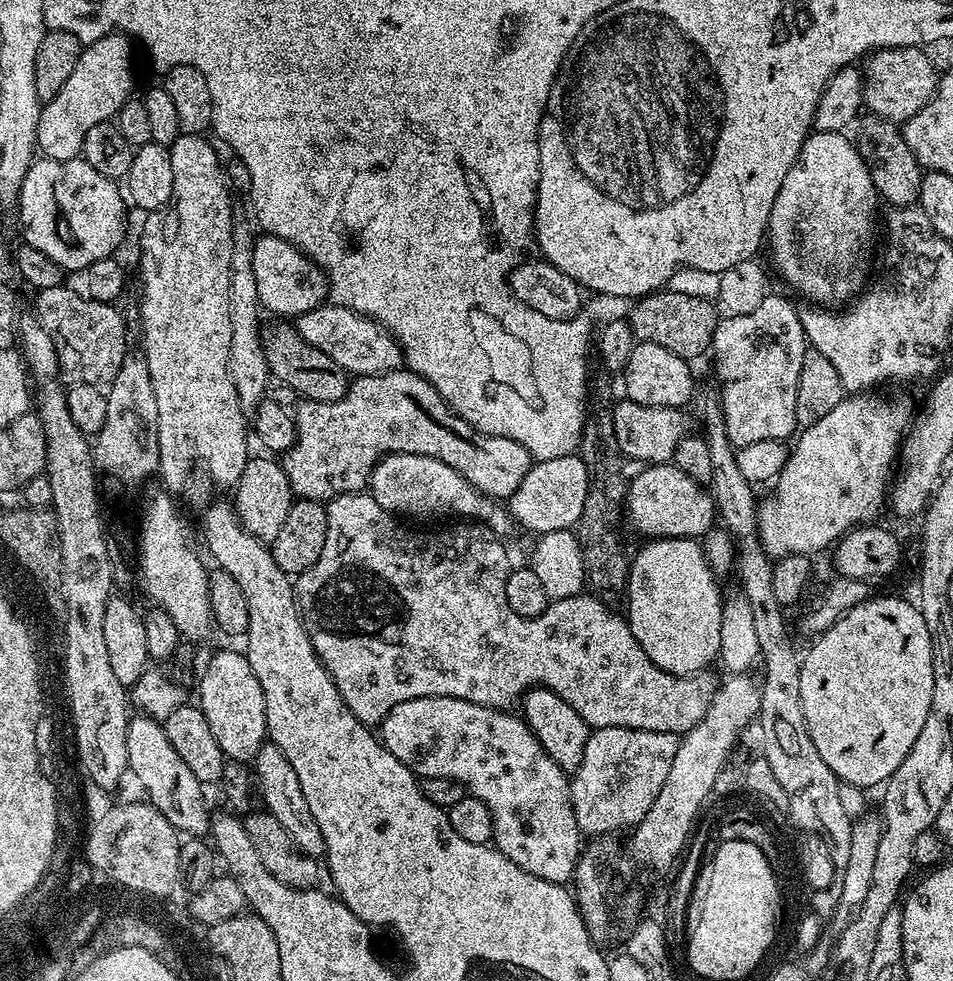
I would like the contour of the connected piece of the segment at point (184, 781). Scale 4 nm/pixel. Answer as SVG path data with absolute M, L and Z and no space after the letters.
M136 714L128 721L128 733L126 734L126 754L128 755L128 772L136 775L138 783L144 787L147 803L152 804L160 811L169 822L176 827L176 831L188 838L204 838L210 832L210 811L204 801L205 785L190 771L190 766L182 762L182 757L174 746L170 746L170 738L166 738L166 730L163 723L152 719L150 716Z

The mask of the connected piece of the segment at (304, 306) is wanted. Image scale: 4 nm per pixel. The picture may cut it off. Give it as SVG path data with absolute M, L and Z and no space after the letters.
M264 234L253 243L254 282L258 282L258 298L265 309L268 308L280 318L295 318L303 312L316 308L326 296L326 277L313 261L290 242L271 234Z

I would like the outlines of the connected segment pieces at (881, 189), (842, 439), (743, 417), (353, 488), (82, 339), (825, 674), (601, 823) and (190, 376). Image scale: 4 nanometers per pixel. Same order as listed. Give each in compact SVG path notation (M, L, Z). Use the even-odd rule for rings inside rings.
M865 115L865 120L859 121L860 140L858 147L860 157L864 160L864 165L868 167L870 178L876 187L877 197L884 200L892 208L906 208L915 205L920 199L920 187L924 172L920 163L914 158L910 146L906 146L906 138L903 131L891 120L874 116Z
M848 394L844 399L838 402L838 406L834 406L834 410L830 410L830 414L826 414L826 418L821 418L818 422L814 422L814 426L803 429L795 437L796 449L793 447L788 454L788 460L784 463L784 468L774 481L772 493L768 497L759 501L758 507L754 513L754 523L758 533L761 548L764 549L765 556L769 558L779 558L789 556L790 554L817 554L823 548L831 549L836 541L844 535L845 532L852 531L853 528L863 525L865 522L872 522L876 515L880 512L880 507L885 507L886 497L890 492L890 485L894 480L894 469L898 464L898 445L901 443L902 437L907 433L913 419L914 408L911 408L904 400L883 400L880 396L872 396L876 394Z
M768 294L750 313L725 315L717 323L710 356L716 359L716 376L720 379L718 399L732 445L741 448L763 440L787 441L797 431L794 402L798 402L798 374L802 374L802 358L809 347L797 305L774 294Z
M397 370L395 372L379 372L369 376L356 376L349 383L345 396L341 400L320 402L305 399L303 402L300 402L297 408L294 408L294 415L296 417L296 441L294 446L290 446L288 452L283 453L282 463L284 465L284 473L290 482L293 493L301 500L327 502L347 492L364 492L369 487L372 472L376 469L377 464L385 456L391 456L393 452L401 452L402 454L422 454L430 458L438 458L438 462L446 462L446 466L458 470L458 474L462 474L462 478L466 478L466 482L470 482L470 486L474 486L482 495L491 496L497 502L504 502L507 501L509 496L514 494L514 490L518 490L518 486L522 486L522 478L526 478L529 468L534 463L531 454L526 450L526 446L522 446L510 438L487 436L478 430L474 430L474 426L470 426L463 418L457 416L456 412L438 394L438 390L434 390L434 386L430 382L426 382L426 378L422 378L417 372Z
M68 287L39 289L35 315L56 342L60 375L68 384L107 386L130 351L128 325L125 318L120 317L116 304L90 300Z
M873 595L863 600L858 606L854 606L834 626L830 626L825 632L820 633L811 641L812 649L802 656L800 665L800 681L802 682L802 714L806 718L806 726L810 730L810 738L814 738L814 746L818 746L818 754L822 754L822 762L830 766L837 780L845 784L853 784L865 790L883 785L902 766L902 758L910 754L910 746L918 738L922 725L926 723L926 714L930 714L930 693L934 690L934 662L932 661L932 643L930 642L930 630L926 630L926 622L922 622L922 614L911 599L899 600L896 596Z
M597 728L591 733L586 742L586 750L582 754L582 762L578 766L578 770L571 773L570 787L572 789L572 809L574 810L574 818L578 822L581 833L588 838L604 838L608 832L616 832L619 828L625 830L631 829L640 823L642 818L646 818L646 810L650 810L650 806L654 806L654 798L658 798L658 790L662 790L662 782L666 782L666 774L670 774L670 765L674 763L674 754L678 754L678 746L680 745L680 736L674 732L647 732L646 730L638 730L637 728Z
M182 134L170 145L168 148L168 153L170 154L170 166L174 170L174 190L170 194L170 198L163 208L158 208L155 212L149 212L143 217L144 229L142 229L140 232L140 284L142 287L144 287L144 293L142 293L140 296L140 315L138 315L138 321L140 323L142 341L144 340L142 351L144 353L144 357L146 358L146 362L150 366L150 382L154 382L154 398L158 398L158 454L160 455L160 470L158 473L158 480L161 480L161 482L165 484L161 485L163 485L163 487L172 494L177 494L176 492L182 491L183 488L187 486L188 479L191 478L192 471L195 470L196 464L201 464L201 466L208 471L208 476L213 480L214 483L221 484L222 487L231 489L242 478L242 470L246 470L246 462L250 458L250 451L248 452L248 440L250 444L250 428L246 423L246 414L240 405L238 390L234 390L234 382L230 378L230 334L232 333L232 323L230 322L230 254L232 253L232 230L234 227L234 219L232 220L232 200L230 197L228 197L230 188L226 183L226 172L222 167L222 160L220 164L220 156L218 153L216 153L215 146L207 140L208 138L209 137L204 134L199 136L185 136Z

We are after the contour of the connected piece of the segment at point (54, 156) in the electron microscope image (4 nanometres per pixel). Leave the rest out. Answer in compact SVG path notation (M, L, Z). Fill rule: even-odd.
M109 32L107 36L98 38L98 42L87 45L78 58L78 66L70 74L70 79L62 85L62 90L53 100L41 107L38 118L37 149L49 160L74 160L84 151L86 133L98 122L112 120L116 111L133 95L132 87L136 84L136 60L132 57L133 41L122 32Z

